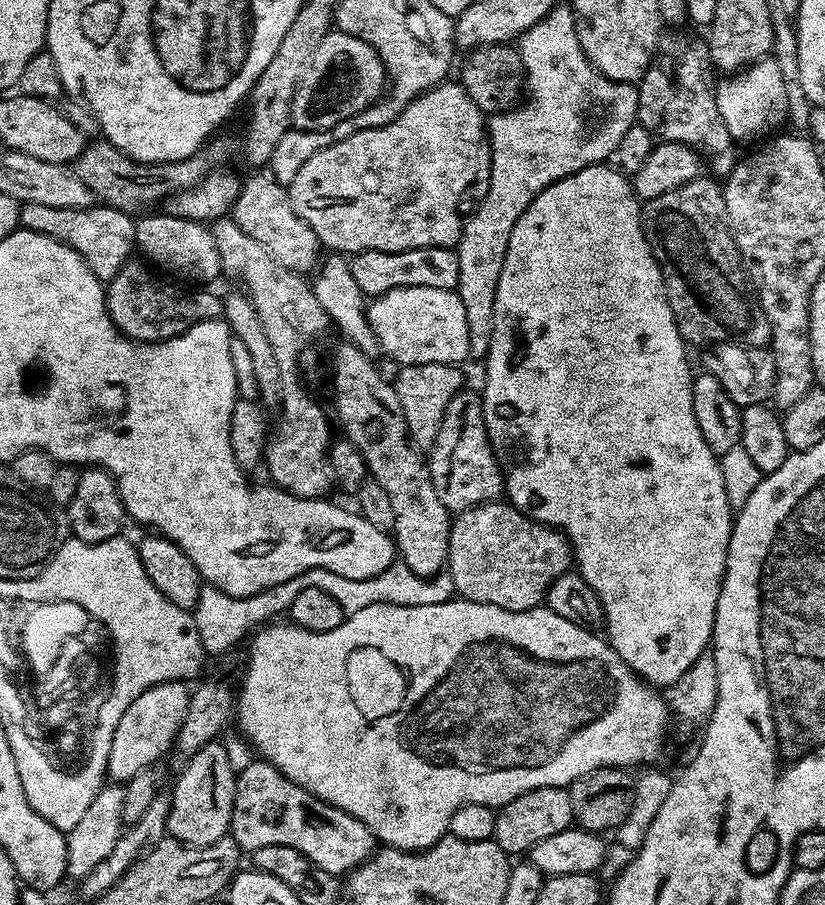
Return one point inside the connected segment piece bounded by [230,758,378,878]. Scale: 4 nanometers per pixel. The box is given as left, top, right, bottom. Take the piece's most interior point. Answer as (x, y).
(269, 810)

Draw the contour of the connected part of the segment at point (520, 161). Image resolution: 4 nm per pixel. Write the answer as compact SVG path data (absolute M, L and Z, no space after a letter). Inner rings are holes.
M540 100L540 108L536 108L536 104L532 104L532 108L520 106L524 112L509 110L487 121L492 185L476 213L463 221L456 248L460 277L455 291L462 298L462 306L466 306L466 326L470 334L468 355L473 361L483 361L490 350L490 334L494 334L494 294L510 234L520 215L546 186L592 164L605 163L613 155L612 144L618 144L616 136L612 136L612 132L616 132L612 120L604 120L604 124L592 132L592 128L580 128L580 116L548 116L548 112L544 112L544 100ZM600 132L608 132L608 136L600 136Z

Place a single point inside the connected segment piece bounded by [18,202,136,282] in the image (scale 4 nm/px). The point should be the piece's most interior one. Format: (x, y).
(104, 237)

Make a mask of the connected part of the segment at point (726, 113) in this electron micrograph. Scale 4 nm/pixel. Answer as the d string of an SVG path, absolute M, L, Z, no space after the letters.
M774 62L753 63L733 78L724 78L721 84L715 85L715 90L718 114L730 138L737 145L755 145L763 141L769 134L775 133L779 129L776 127L782 122L784 124L788 116L786 86L781 71Z

